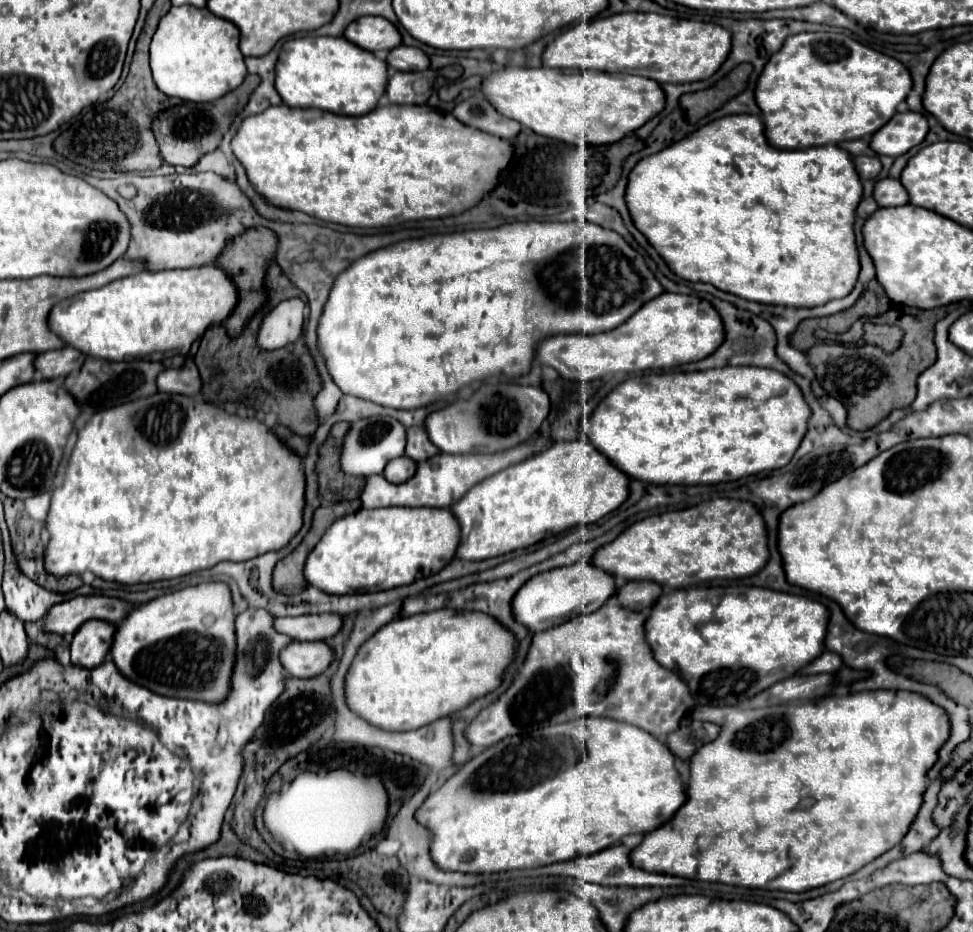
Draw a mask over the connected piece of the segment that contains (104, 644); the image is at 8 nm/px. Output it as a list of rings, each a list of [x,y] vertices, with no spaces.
[[[106,621],[84,623],[70,643],[72,665],[86,669],[98,667],[110,651],[114,629],[116,627],[112,627],[112,623]]]

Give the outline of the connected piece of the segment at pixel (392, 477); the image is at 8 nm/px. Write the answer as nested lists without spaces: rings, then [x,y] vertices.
[[[402,455],[402,457],[392,459],[392,461],[386,465],[386,469],[384,469],[382,475],[384,475],[386,481],[398,485],[398,483],[408,481],[414,473],[416,473],[416,463],[414,463],[412,459],[408,459],[406,455]]]

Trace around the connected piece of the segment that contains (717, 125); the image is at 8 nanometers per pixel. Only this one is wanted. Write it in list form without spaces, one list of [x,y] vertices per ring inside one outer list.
[[[728,115],[716,121],[706,123],[704,127],[696,129],[692,135],[668,145],[668,149],[642,157],[634,169],[628,175],[628,187],[626,187],[626,207],[630,211],[630,217],[636,225],[636,229],[648,239],[648,243],[656,249],[656,253],[666,261],[670,271],[678,275],[680,279],[692,281],[692,283],[710,283],[720,291],[732,293],[736,297],[766,303],[766,305],[796,305],[796,307],[818,307],[832,299],[846,297],[858,277],[860,263],[858,263],[858,251],[856,251],[856,237],[852,231],[854,225],[854,213],[862,197],[862,185],[860,177],[854,171],[852,155],[836,145],[826,147],[808,147],[800,151],[780,151],[772,147],[764,137],[764,125],[760,117],[754,115]]]

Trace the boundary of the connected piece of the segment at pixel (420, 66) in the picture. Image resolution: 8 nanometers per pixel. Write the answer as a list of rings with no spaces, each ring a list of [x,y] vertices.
[[[398,45],[392,51],[388,51],[386,63],[396,71],[424,71],[430,65],[424,51],[420,51],[418,47],[406,47],[406,45]]]

